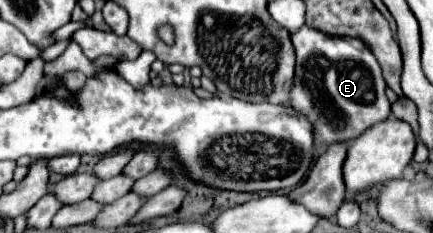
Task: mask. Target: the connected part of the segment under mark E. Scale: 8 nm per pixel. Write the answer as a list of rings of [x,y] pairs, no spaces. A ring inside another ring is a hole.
[[[301,26],[293,36],[297,52],[295,86],[291,90],[291,106],[305,114],[313,124],[315,146],[333,142],[351,142],[373,124],[389,118],[391,102],[385,96],[381,68],[357,38],[331,38],[311,26]]]

